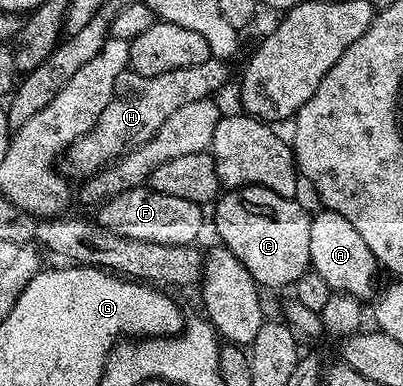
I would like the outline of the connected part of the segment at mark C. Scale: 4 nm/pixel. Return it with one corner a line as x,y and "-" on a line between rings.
247,185
224,192
214,204
213,219
222,246
234,254
261,287
268,285
269,288
275,289
278,285
294,286
295,281
311,269
309,227
312,214
306,213
297,202
295,197
282,197
261,185

